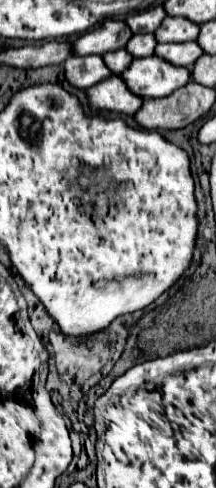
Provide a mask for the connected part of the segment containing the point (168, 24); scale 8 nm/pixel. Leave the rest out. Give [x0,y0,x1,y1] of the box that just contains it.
[153,16,197,42]

